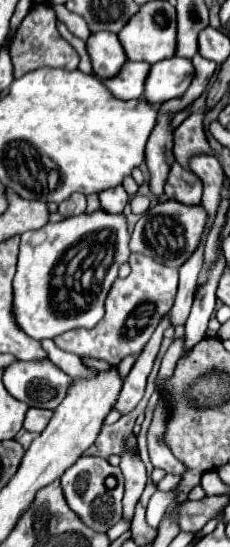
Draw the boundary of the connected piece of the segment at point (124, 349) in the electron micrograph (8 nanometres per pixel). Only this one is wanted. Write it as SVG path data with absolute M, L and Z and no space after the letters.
M146 255L130 257L132 273L126 279L116 279L108 293L108 311L104 319L92 329L74 329L58 335L54 343L78 357L102 359L108 363L120 363L128 355L140 355L150 335L158 327L160 319L172 309L174 293L178 287L178 269L170 269L152 261Z

